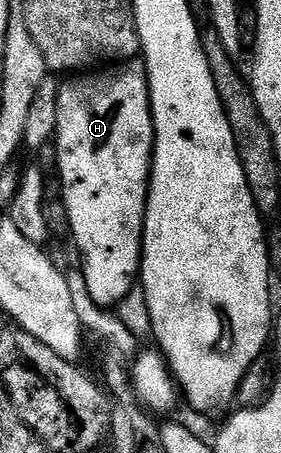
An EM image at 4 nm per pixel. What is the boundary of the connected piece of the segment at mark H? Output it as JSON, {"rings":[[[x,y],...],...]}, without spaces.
{"rings":[[[137,57],[119,65],[109,66],[99,73],[88,73],[83,77],[72,77],[69,83],[60,83],[58,97],[58,125],[54,136],[56,148],[56,171],[60,175],[59,190],[72,226],[71,238],[76,238],[76,247],[82,253],[81,270],[85,277],[90,297],[102,308],[113,308],[125,299],[126,293],[132,291],[140,270],[140,252],[144,249],[144,214],[148,208],[148,184],[152,177],[152,148],[156,142],[156,130],[152,124],[152,98],[148,92],[148,68],[143,58]]]}

